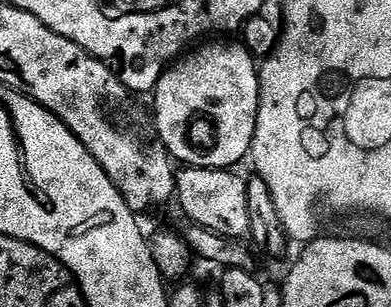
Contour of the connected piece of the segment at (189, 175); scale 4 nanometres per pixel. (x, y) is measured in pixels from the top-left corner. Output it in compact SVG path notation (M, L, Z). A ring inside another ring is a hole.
M186 167L177 171L176 202L181 202L190 224L211 229L228 239L245 241L250 238L251 217L247 214L249 185L246 176L233 169L219 167Z

